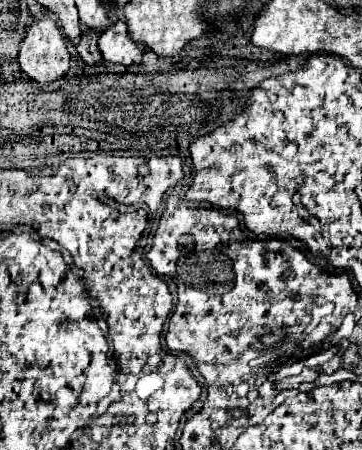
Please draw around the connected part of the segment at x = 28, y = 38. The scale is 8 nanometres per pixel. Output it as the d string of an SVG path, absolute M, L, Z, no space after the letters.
M51 19L35 21L27 29L17 61L21 71L39 85L49 85L65 77L71 55L57 23Z

